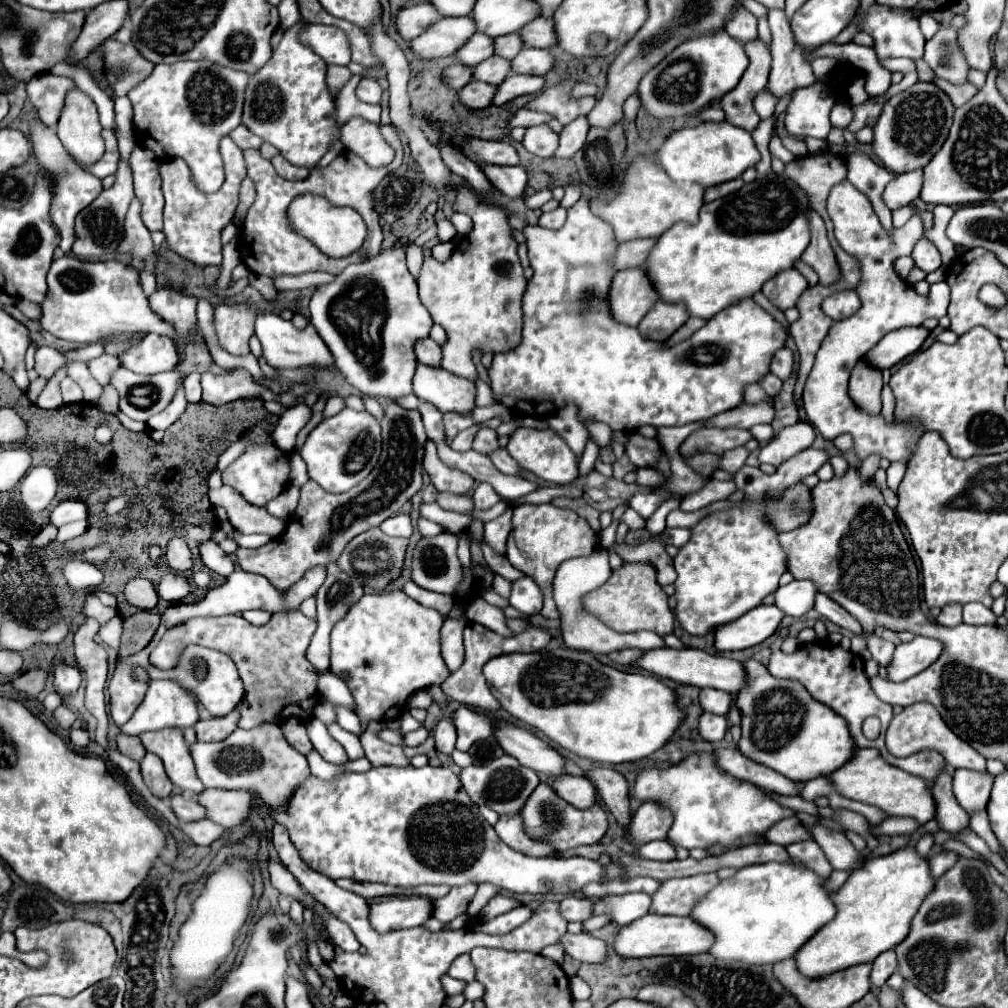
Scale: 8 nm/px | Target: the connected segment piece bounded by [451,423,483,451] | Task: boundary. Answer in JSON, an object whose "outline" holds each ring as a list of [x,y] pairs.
{"outline":[[[483,423],[473,425],[473,427],[461,431],[461,433],[451,441],[451,447],[455,447],[457,451],[467,451],[467,449],[471,449],[471,439],[473,439],[473,435],[475,435],[481,427],[483,427]]]}

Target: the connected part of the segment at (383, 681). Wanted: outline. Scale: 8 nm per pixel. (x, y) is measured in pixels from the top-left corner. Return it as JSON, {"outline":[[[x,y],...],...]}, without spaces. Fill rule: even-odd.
{"outline":[[[403,591],[367,593],[331,631],[331,673],[347,675],[345,683],[355,699],[361,729],[369,721],[395,721],[403,715],[411,693],[441,685],[449,669],[439,651],[443,615],[407,597]]]}

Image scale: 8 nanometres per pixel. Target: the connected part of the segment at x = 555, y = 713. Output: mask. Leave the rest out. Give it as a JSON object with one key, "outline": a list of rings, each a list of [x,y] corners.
{"outline":[[[571,647],[497,655],[485,663],[483,675],[491,687],[491,693],[507,713],[523,721],[525,725],[539,729],[563,749],[595,763],[619,765],[627,761],[647,759],[651,753],[661,749],[685,721],[685,711],[677,705],[675,689],[667,687],[657,677],[623,673],[619,669],[599,663],[591,653]]]}

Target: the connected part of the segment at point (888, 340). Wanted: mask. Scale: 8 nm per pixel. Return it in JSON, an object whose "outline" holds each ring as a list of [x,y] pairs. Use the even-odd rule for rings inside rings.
{"outline":[[[903,327],[899,331],[891,331],[883,337],[883,341],[879,341],[871,351],[863,355],[863,361],[879,371],[889,369],[903,361],[907,355],[919,351],[927,335],[929,331],[923,327]]]}

